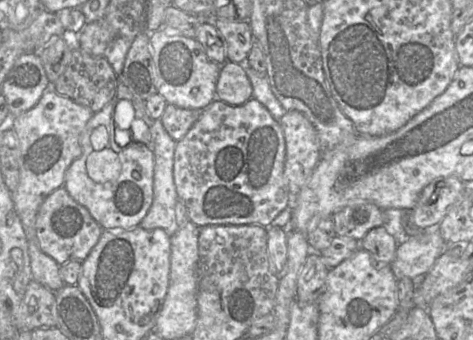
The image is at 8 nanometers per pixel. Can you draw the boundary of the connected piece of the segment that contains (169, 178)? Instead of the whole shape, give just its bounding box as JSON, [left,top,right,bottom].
[139,119,179,234]

